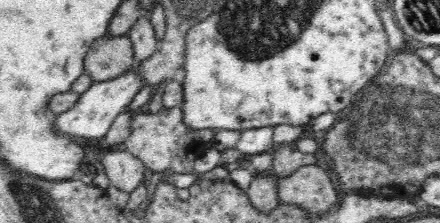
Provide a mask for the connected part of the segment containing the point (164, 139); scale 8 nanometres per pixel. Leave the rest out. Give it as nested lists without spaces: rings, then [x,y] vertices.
[[[180,105],[172,108],[162,107],[156,113],[140,113],[132,118],[130,136],[123,142],[126,151],[134,154],[152,172],[176,172],[191,174],[192,164],[199,158],[193,154],[194,147],[202,143],[206,150],[212,142],[215,130],[192,130],[181,121]]]

